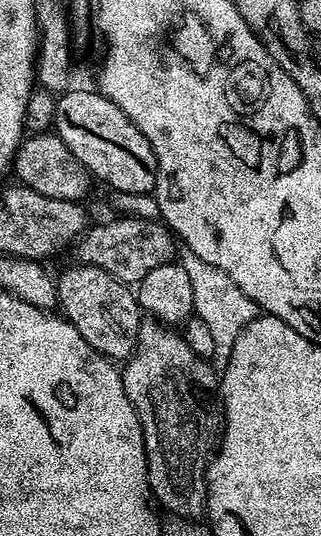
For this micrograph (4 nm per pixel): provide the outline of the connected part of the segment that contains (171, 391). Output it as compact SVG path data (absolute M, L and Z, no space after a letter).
M157 320L141 321L136 351L125 366L122 377L126 396L138 412L144 433L151 497L159 505L161 502L169 515L196 520L192 518L201 517L208 504L208 464L214 450L212 414L196 397L200 390L217 389L217 371L211 361L191 351L175 329Z

